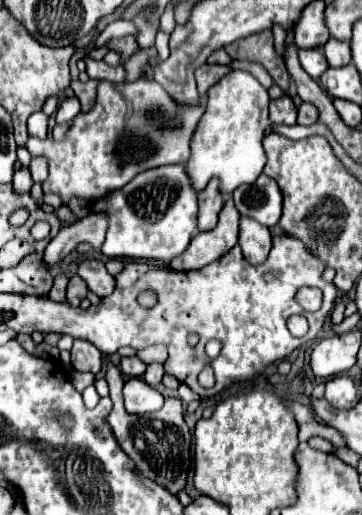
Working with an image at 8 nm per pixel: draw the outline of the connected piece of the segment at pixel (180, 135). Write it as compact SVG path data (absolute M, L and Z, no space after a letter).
M140 79L134 83L122 85L122 83L100 81L98 99L96 99L94 109L90 113L80 113L74 117L72 127L66 133L64 141L54 141L52 137L44 139L44 141L28 137L28 141L26 141L28 153L32 157L46 155L48 163L50 163L50 175L42 183L44 193L58 193L58 195L62 195L64 203L68 203L72 195L78 195L86 201L96 201L104 193L124 187L128 181L132 181L138 173L142 173L146 169L188 161L190 139L204 113L204 107L200 107L200 105L196 105L196 107L182 105L180 107L176 101L170 99L170 95L156 81Z

